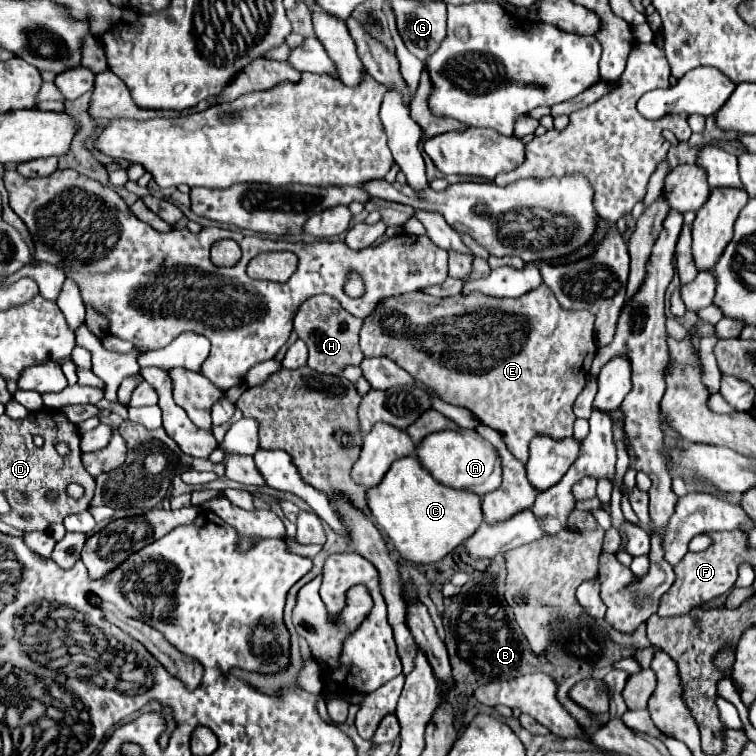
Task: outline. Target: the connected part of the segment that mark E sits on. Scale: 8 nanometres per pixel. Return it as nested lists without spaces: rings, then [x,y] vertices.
[[[545,284],[519,298],[491,298],[475,292],[469,296],[435,298],[411,292],[387,298],[365,318],[359,348],[365,358],[385,356],[397,362],[417,382],[437,392],[441,400],[471,410],[485,426],[499,432],[509,452],[525,464],[529,442],[535,436],[545,434],[553,440],[573,436],[575,414],[571,406],[585,388],[597,352],[593,322],[595,314],[589,310],[563,310]]]

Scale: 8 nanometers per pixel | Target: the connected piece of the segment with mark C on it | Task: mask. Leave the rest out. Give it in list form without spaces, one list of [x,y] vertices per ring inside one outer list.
[[[415,456],[391,464],[381,484],[367,490],[367,504],[373,520],[383,528],[401,558],[411,562],[437,562],[461,546],[481,526],[481,496],[439,484]]]

